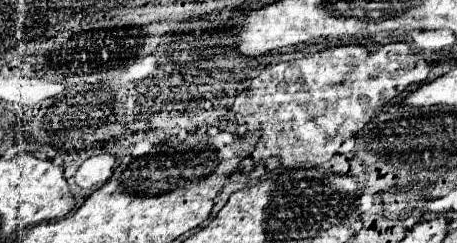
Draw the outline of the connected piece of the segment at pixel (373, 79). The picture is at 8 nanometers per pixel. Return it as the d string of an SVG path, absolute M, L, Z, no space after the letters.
M390 43L378 49L366 49L364 45L340 45L320 53L306 55L302 59L278 63L266 67L256 79L250 81L250 87L242 91L234 101L234 113L238 123L248 131L262 131L262 137L252 153L254 161L264 161L268 157L280 157L282 165L298 167L304 163L320 165L332 159L338 147L364 129L370 119L374 119L386 103L398 97L406 87L414 83L424 83L430 73L430 63L426 55L414 51L408 43Z

